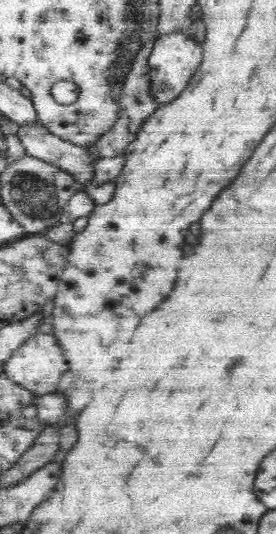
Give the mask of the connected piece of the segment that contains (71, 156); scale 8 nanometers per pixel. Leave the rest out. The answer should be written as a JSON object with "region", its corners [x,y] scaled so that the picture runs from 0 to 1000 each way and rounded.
{"region":[[[138,225],[72,234],[62,255],[91,288],[246,318],[290,339],[290,352],[333,335],[348,307],[319,303],[315,285],[185,251]]]}

